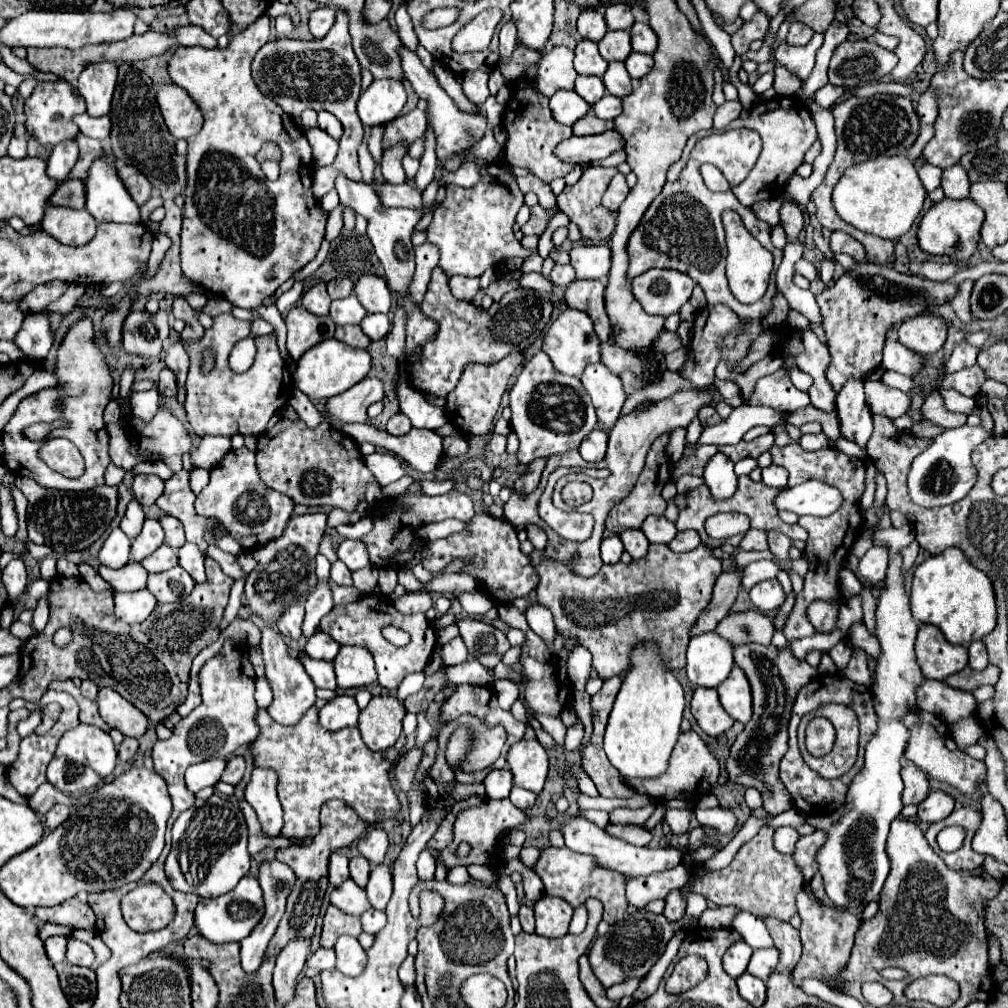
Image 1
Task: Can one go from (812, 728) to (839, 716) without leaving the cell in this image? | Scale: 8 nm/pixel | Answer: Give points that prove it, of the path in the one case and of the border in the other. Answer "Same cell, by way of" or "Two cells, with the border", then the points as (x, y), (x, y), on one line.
Two cells, with the border (835, 740), (837, 731), (835, 731), (831, 721), (825, 719), (825, 717), (814, 718), (806, 728), (805, 737)

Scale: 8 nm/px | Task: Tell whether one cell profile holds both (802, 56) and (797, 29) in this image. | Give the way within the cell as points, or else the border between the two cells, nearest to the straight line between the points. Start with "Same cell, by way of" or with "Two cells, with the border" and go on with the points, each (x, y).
Two cells, with the border (786, 42), (787, 47), (797, 48), (800, 46), (805, 46), (809, 44), (814, 33)

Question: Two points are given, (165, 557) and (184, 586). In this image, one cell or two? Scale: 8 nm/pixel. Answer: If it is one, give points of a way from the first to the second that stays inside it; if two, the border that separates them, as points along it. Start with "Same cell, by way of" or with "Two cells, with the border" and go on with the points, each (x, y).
Two cells, with the border (150, 574), (168, 571), (169, 569), (176, 567), (178, 564)

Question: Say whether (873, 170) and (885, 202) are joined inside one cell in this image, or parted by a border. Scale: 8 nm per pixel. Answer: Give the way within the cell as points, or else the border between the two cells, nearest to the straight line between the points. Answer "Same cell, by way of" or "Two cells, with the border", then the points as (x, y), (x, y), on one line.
Same cell, by way of (878, 187)

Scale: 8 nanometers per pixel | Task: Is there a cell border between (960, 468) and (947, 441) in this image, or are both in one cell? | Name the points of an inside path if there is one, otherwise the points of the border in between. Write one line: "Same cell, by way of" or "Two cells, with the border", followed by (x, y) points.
Same cell, by way of (955, 452)

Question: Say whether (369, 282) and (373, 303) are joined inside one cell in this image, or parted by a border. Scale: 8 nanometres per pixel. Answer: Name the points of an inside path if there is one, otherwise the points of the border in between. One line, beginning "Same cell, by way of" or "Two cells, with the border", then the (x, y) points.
Same cell, by way of (367, 295)

